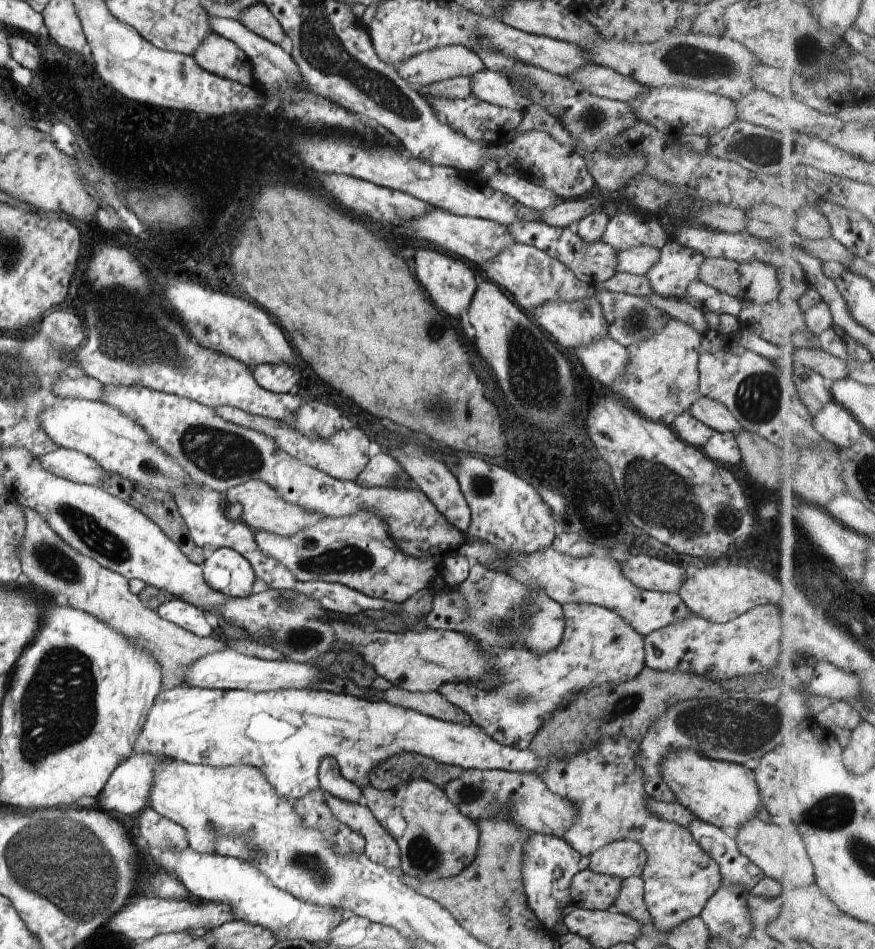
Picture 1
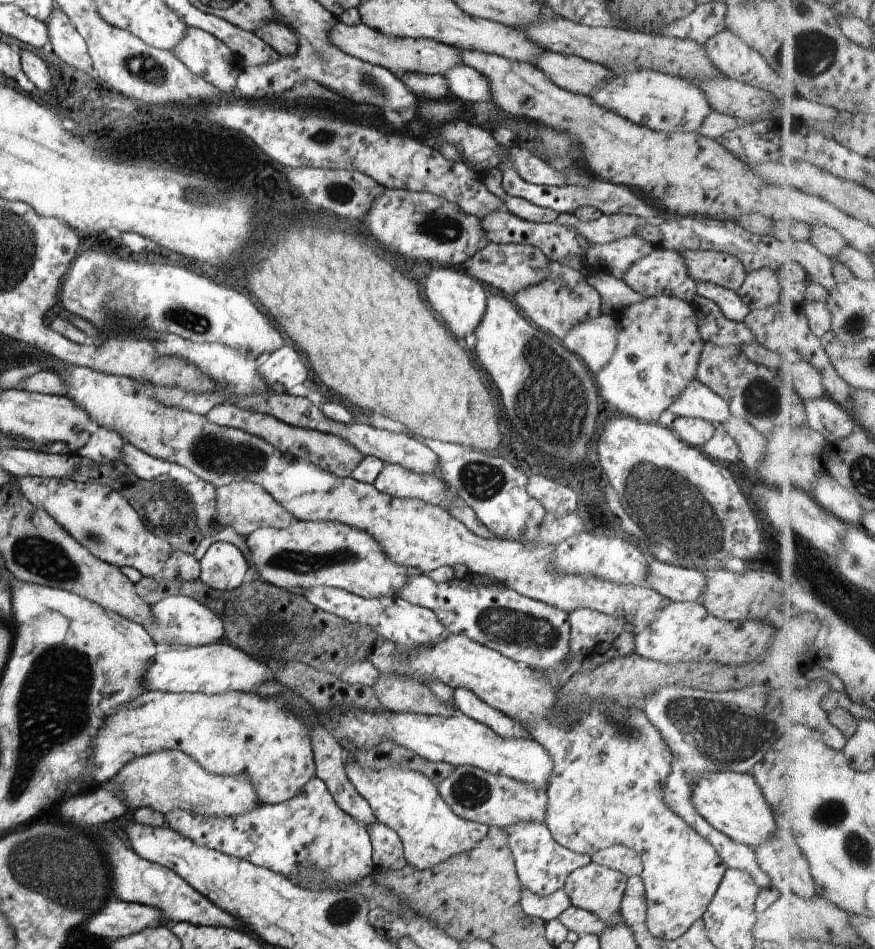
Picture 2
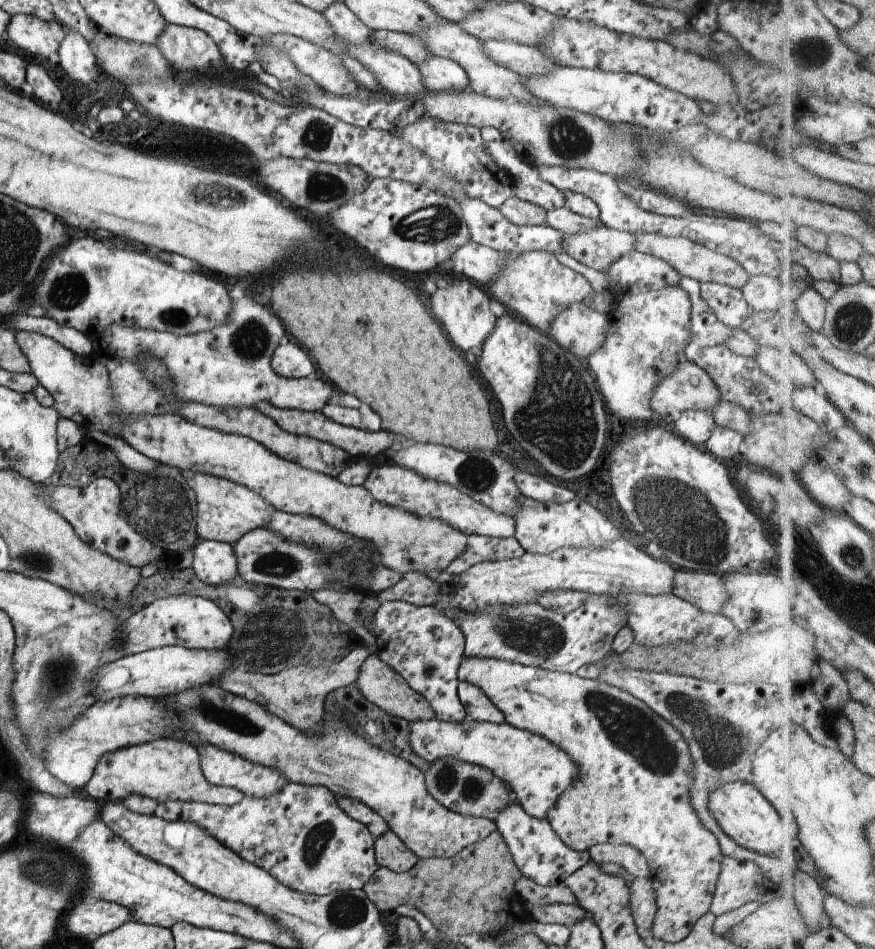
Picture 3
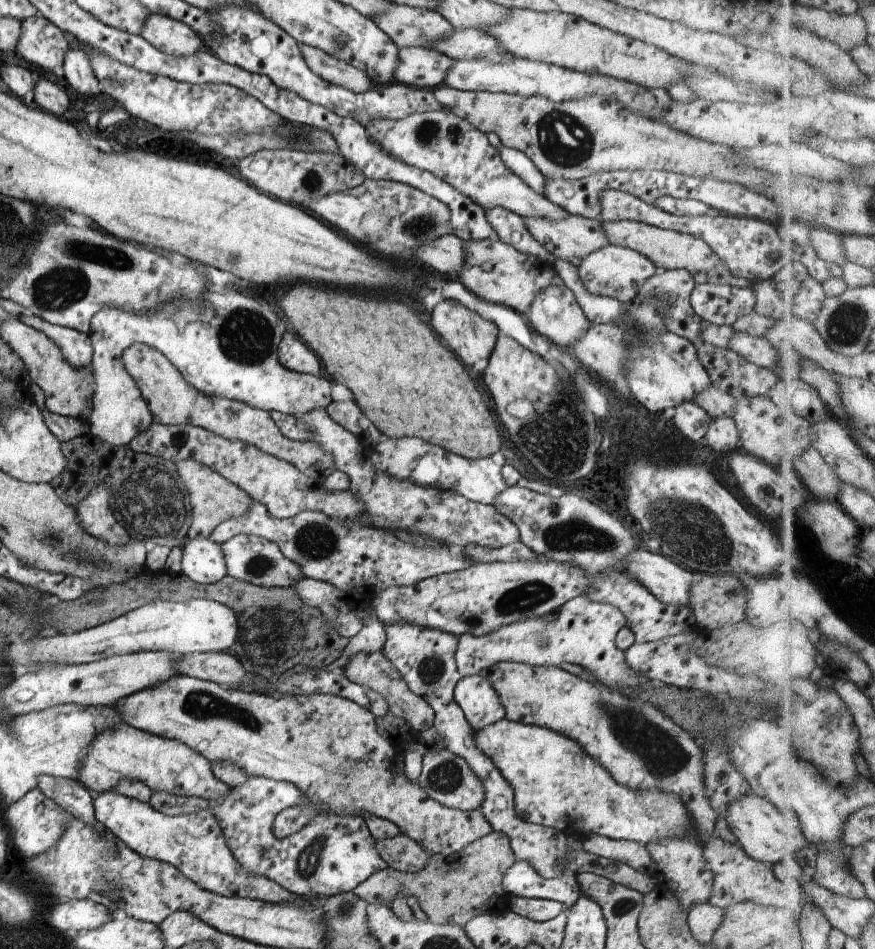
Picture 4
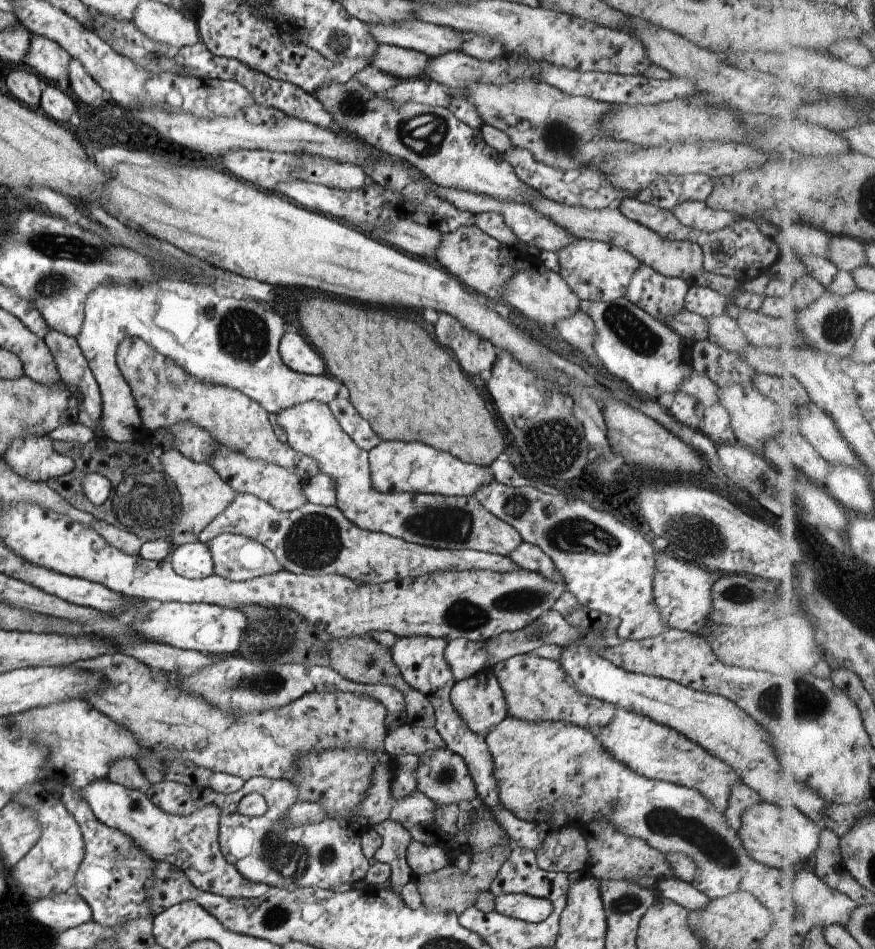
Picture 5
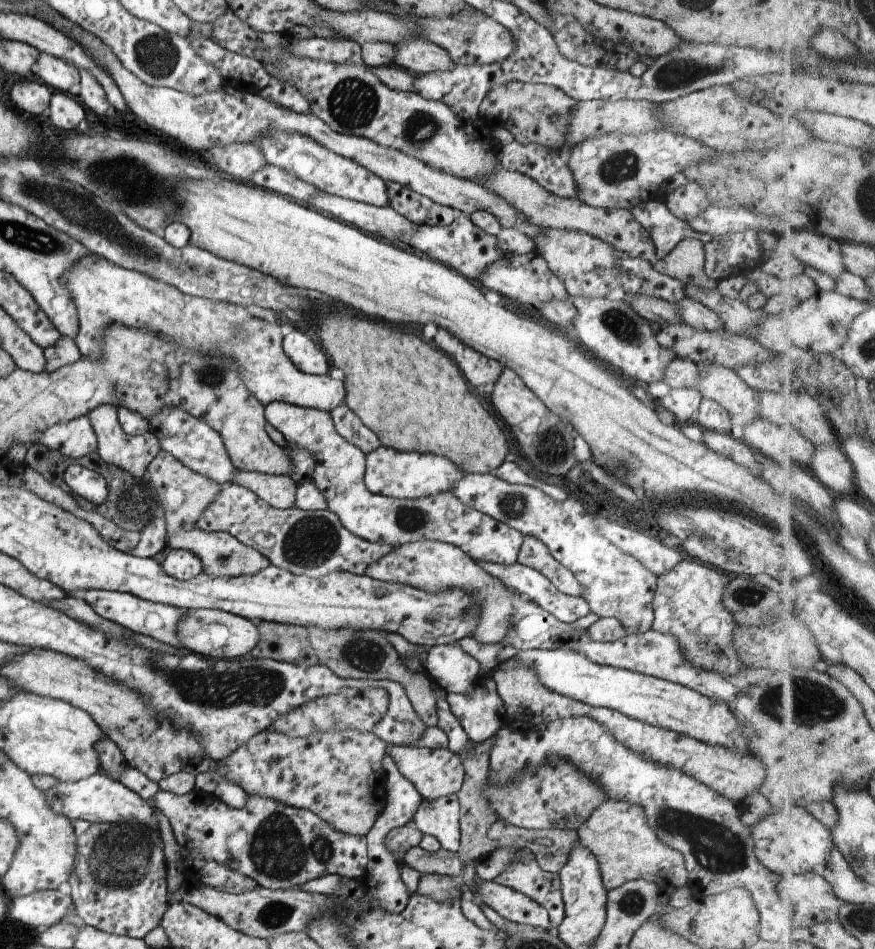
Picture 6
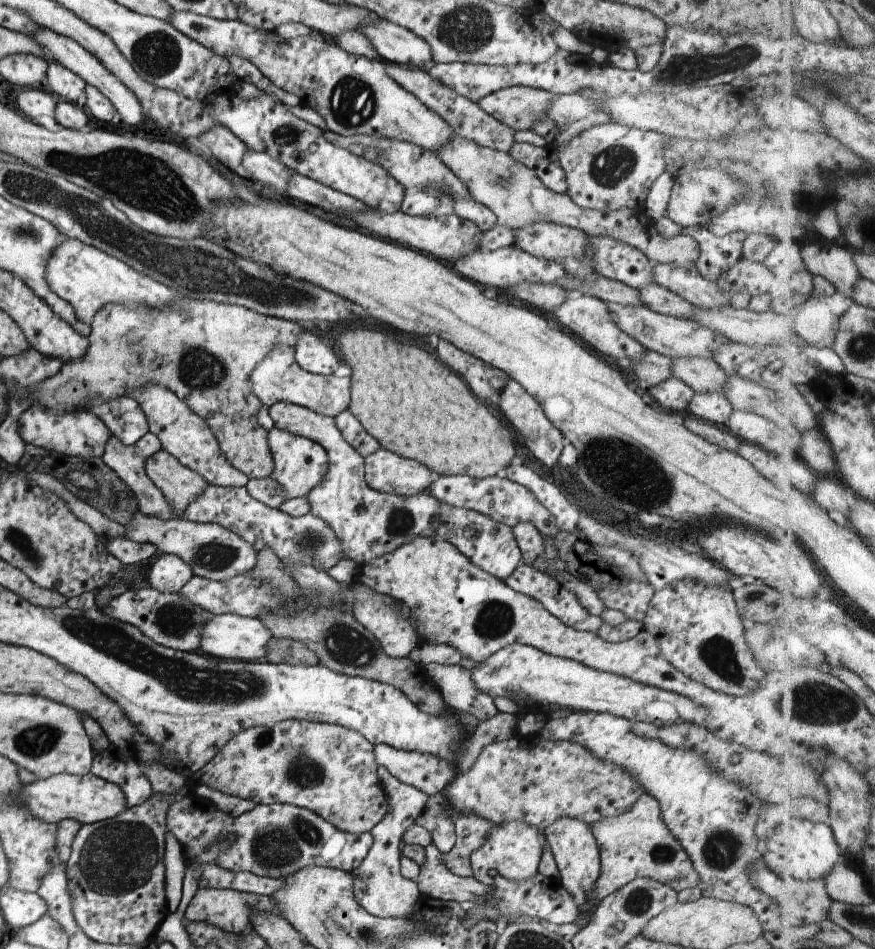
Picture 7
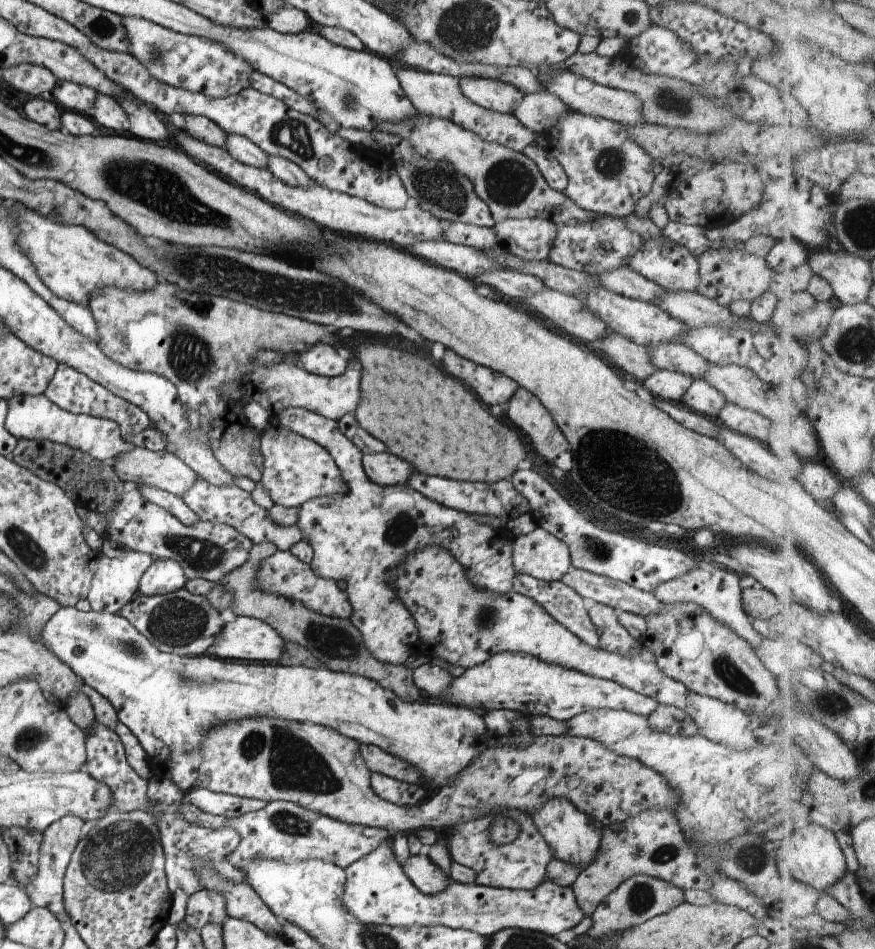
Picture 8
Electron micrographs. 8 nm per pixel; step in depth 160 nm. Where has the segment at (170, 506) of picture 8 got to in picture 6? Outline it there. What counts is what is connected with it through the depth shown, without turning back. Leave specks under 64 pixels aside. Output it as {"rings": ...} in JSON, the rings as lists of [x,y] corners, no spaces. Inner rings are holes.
{"rings":[[[106,404],[98,406],[87,415],[92,422],[92,428],[98,436],[97,453],[107,464],[119,466],[122,470],[128,471],[134,478],[146,476],[149,464],[158,456],[161,451],[159,440],[152,432],[143,435],[129,435],[123,432],[119,420],[117,420],[116,406]],[[163,514],[155,516],[149,525],[141,531],[138,544],[126,553],[140,558],[160,557],[168,549],[166,544],[167,528]]]}

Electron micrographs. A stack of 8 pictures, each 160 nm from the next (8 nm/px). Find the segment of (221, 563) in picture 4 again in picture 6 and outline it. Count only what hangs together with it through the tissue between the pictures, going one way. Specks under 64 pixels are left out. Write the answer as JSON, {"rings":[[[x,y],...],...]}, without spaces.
{"rings":[[[168,548],[160,556],[164,572],[181,581],[187,581],[203,572],[200,558],[190,550]]]}

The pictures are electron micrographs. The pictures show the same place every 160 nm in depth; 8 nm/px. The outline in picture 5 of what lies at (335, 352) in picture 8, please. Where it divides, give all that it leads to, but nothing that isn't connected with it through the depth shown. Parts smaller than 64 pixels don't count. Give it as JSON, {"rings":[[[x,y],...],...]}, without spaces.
{"rings":[[[288,332],[279,343],[279,354],[285,366],[306,375],[322,375],[326,372],[324,360],[314,348],[296,332]]]}

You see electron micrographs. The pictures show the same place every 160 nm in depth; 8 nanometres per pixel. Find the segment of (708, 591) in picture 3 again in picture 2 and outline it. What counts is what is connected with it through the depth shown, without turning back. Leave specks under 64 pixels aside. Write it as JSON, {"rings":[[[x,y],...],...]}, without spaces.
{"rings":[[[658,559],[647,564],[648,586],[671,601],[698,602],[705,591],[706,574],[699,569],[668,565]]]}

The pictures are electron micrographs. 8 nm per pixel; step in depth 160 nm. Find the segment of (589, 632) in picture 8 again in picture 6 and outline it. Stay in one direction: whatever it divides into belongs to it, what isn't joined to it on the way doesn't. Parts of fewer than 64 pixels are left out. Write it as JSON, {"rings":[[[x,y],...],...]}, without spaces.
{"rings":[[[480,559],[475,561],[488,572],[488,574],[499,578],[509,590],[519,593],[525,598],[530,598],[530,600],[534,601],[540,608],[543,608],[546,612],[549,612],[553,617],[561,620],[563,623],[572,625],[591,612],[589,604],[582,596],[575,597],[560,592],[543,574],[540,574],[540,572],[533,568],[524,566],[518,562],[518,560],[512,564],[493,563]]]}

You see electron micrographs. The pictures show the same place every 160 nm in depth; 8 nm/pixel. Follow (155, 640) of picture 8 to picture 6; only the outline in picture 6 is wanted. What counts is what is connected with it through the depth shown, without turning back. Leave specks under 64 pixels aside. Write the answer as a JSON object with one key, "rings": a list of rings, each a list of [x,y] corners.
{"rings":[[[92,589],[78,592],[78,594],[69,594],[69,596],[86,600],[95,614],[106,618],[116,624],[121,624],[125,629],[130,629],[132,632],[151,636],[156,640],[168,643],[173,647],[182,649],[176,636],[178,621],[183,617],[185,610],[179,609],[174,605],[165,605],[162,603],[153,603],[133,594],[123,593],[120,591],[108,591],[105,589]]]}

